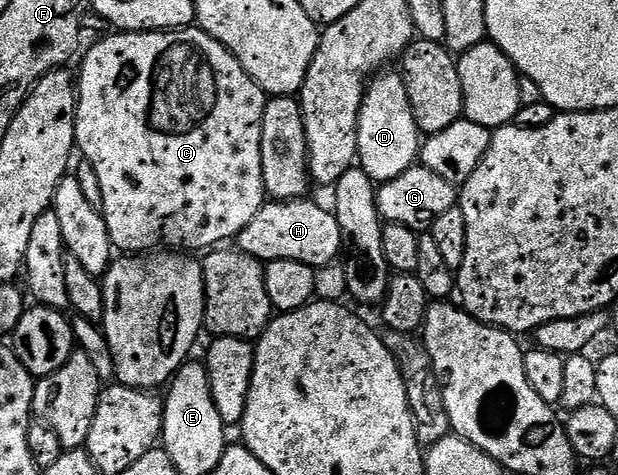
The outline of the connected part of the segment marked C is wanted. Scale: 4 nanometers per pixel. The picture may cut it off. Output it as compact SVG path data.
M197 26L169 32L123 32L110 34L99 44L94 44L82 60L82 69L76 72L78 109L74 115L74 142L81 159L96 170L100 178L102 207L106 217L108 234L115 249L122 254L154 254L159 250L177 250L182 254L198 254L215 246L233 241L256 218L256 214L267 203L266 187L262 177L262 119L268 99L267 93L240 66L238 59L220 42L216 42L207 32Z

